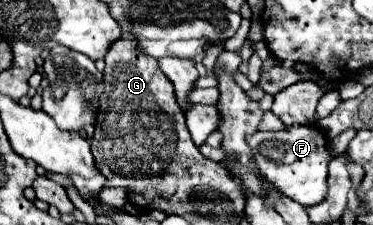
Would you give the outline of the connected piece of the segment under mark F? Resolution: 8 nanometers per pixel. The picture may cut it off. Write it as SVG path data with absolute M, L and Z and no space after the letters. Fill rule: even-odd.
M308 125L288 127L286 131L278 133L256 131L254 135L250 135L248 145L254 151L254 159L260 173L286 197L304 207L320 203L326 197L326 171L332 155L326 149L326 139L322 131Z

